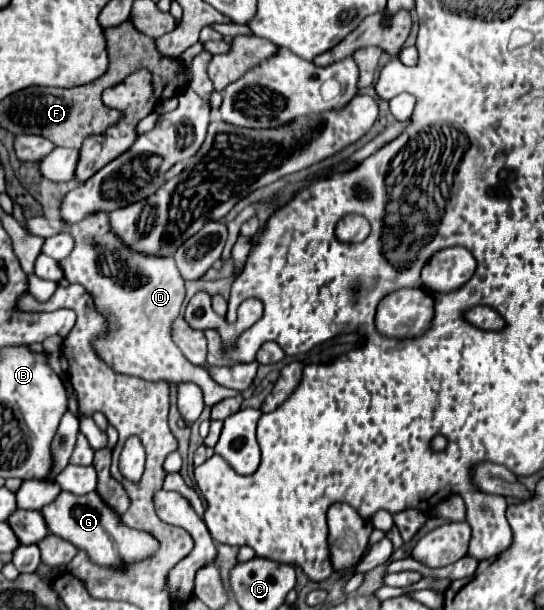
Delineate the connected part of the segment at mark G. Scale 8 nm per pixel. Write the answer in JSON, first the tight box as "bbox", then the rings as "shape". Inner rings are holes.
{"bbox":[42,491,158,567],"shape":[[[62,491],[50,505],[42,509],[42,515],[50,533],[72,541],[78,549],[86,551],[96,565],[120,567],[124,563],[146,559],[154,555],[154,551],[158,549],[158,541],[152,535],[122,525],[120,517],[108,505],[104,505],[98,493],[88,493],[78,497]]]}

